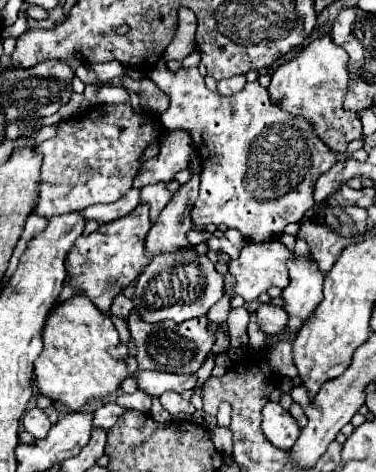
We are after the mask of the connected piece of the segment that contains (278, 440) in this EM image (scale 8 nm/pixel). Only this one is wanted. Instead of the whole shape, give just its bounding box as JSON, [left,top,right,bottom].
[262,401,300,449]

